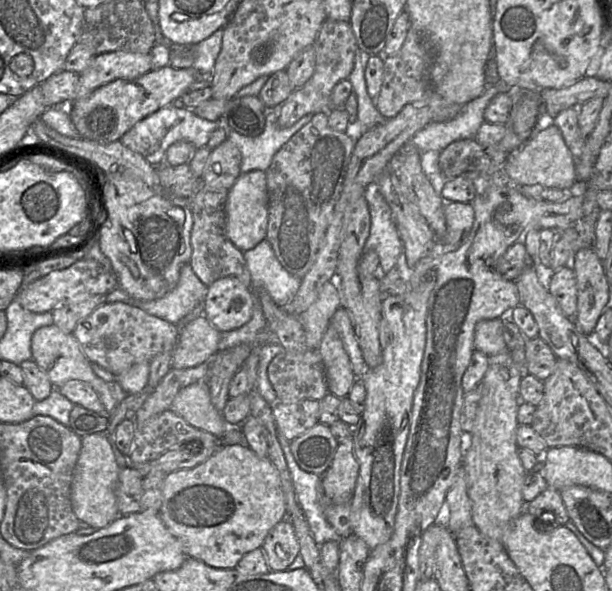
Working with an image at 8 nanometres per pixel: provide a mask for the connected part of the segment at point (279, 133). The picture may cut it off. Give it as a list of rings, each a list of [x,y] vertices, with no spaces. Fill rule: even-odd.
[[[267,109],[265,128],[256,137],[244,136],[232,128],[226,127],[228,139],[236,145],[242,155],[241,174],[252,170],[265,172],[279,149],[302,129],[311,120],[312,116],[310,114],[305,115],[291,127],[281,128],[277,124],[279,109]]]

